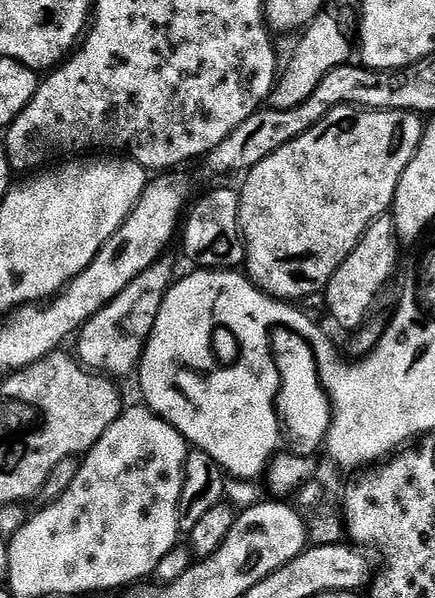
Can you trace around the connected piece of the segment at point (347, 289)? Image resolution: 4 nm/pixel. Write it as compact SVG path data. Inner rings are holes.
M381 217L366 229L366 233L360 238L360 244L342 261L338 273L328 282L326 296L328 295L328 311L344 327L360 329L365 326L364 318L368 310L376 303L380 290L388 283L388 278L396 271L396 262L400 259L402 244L396 236L396 227L391 218Z

